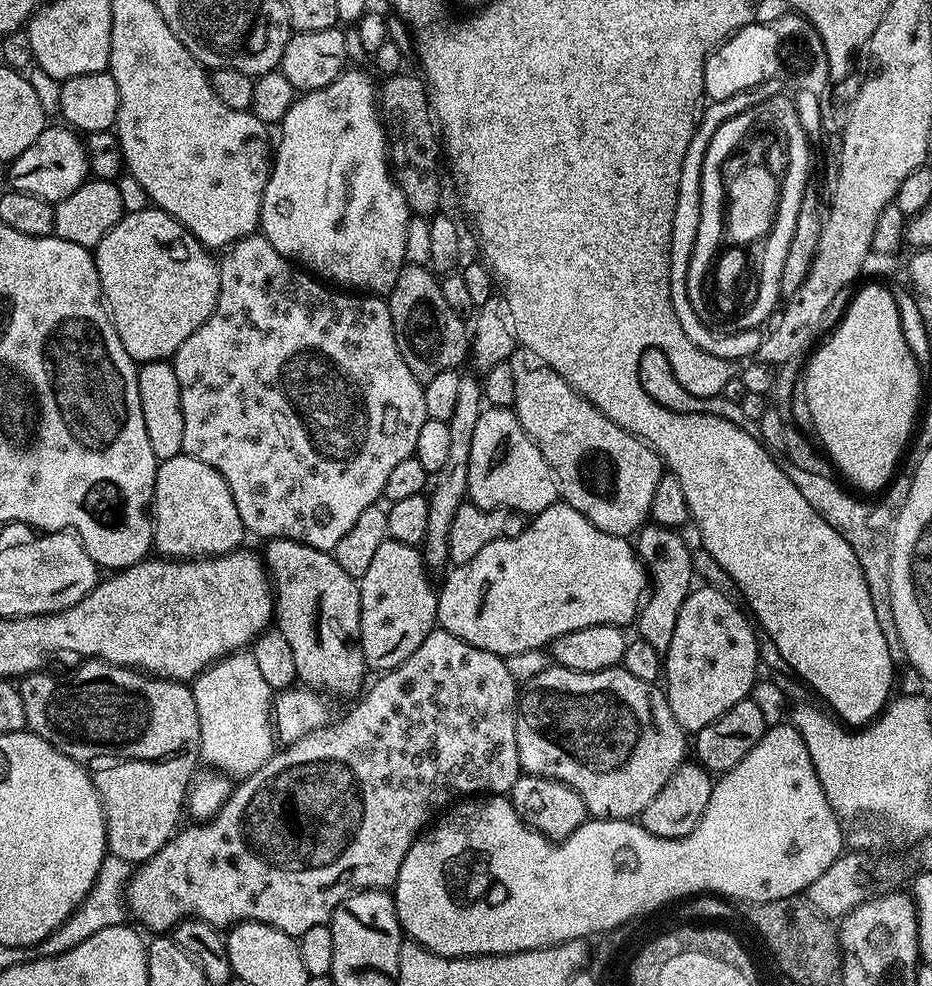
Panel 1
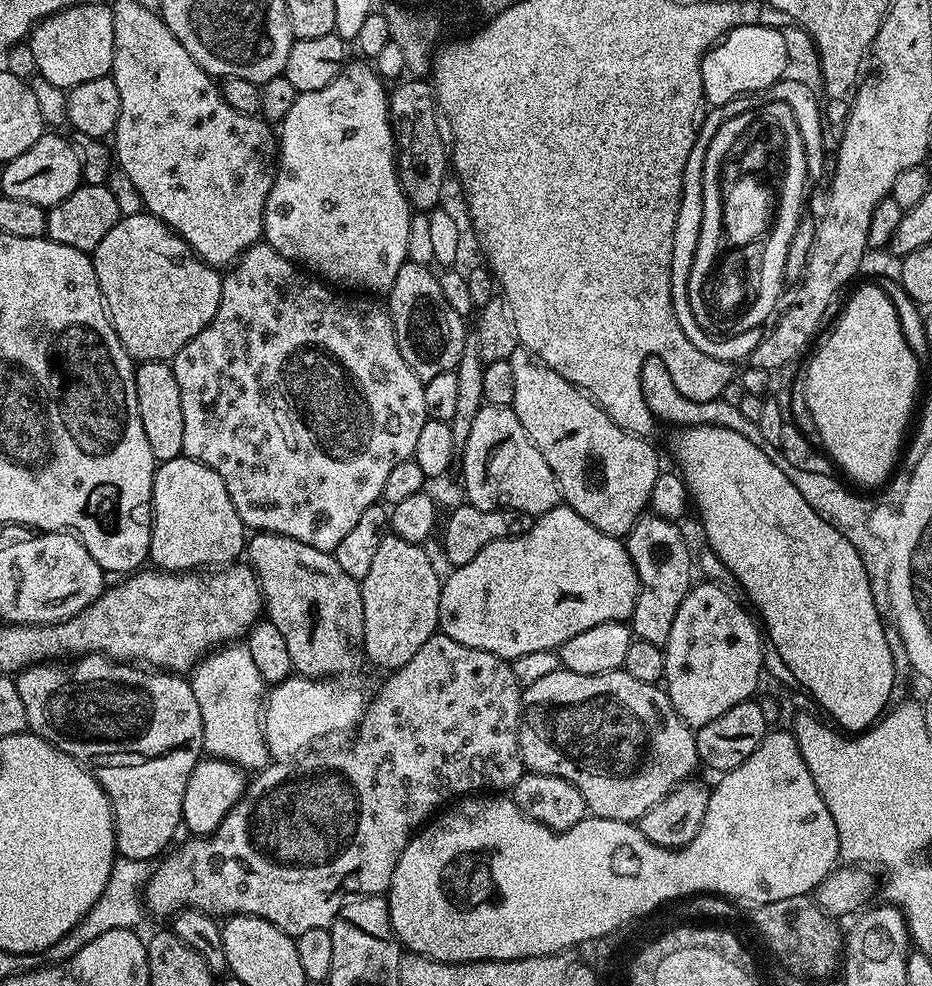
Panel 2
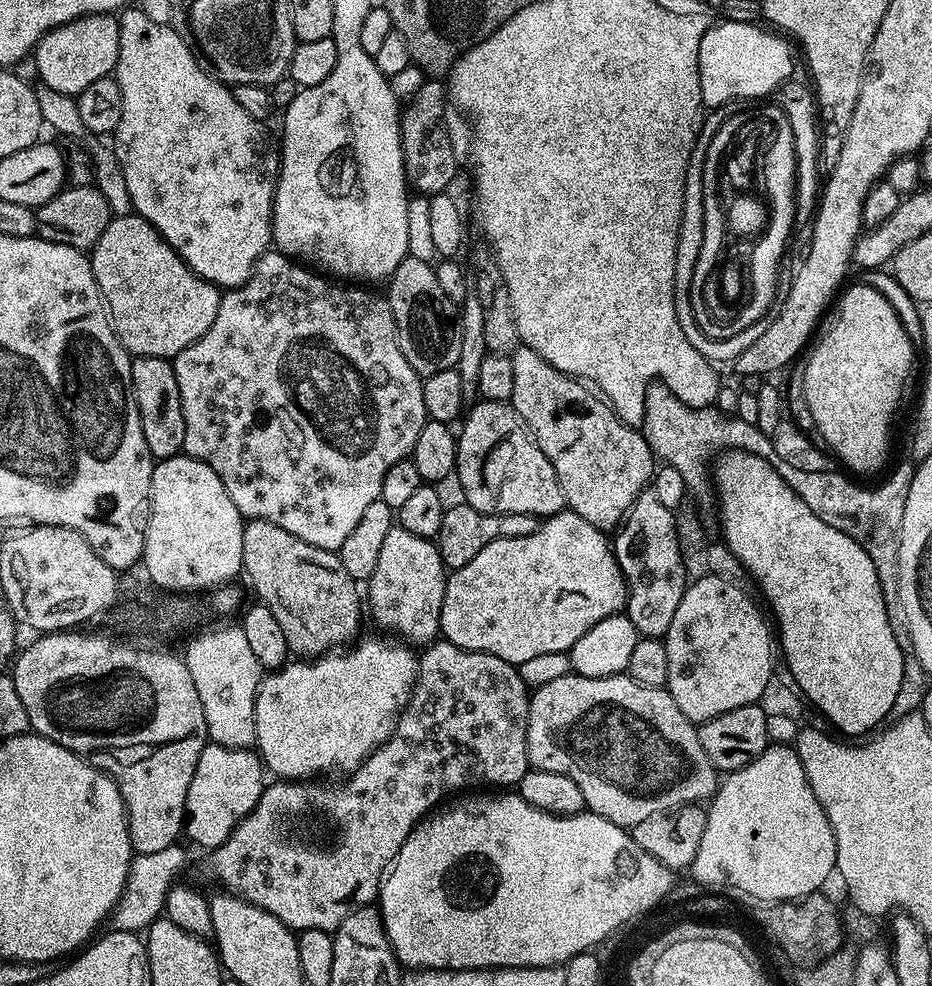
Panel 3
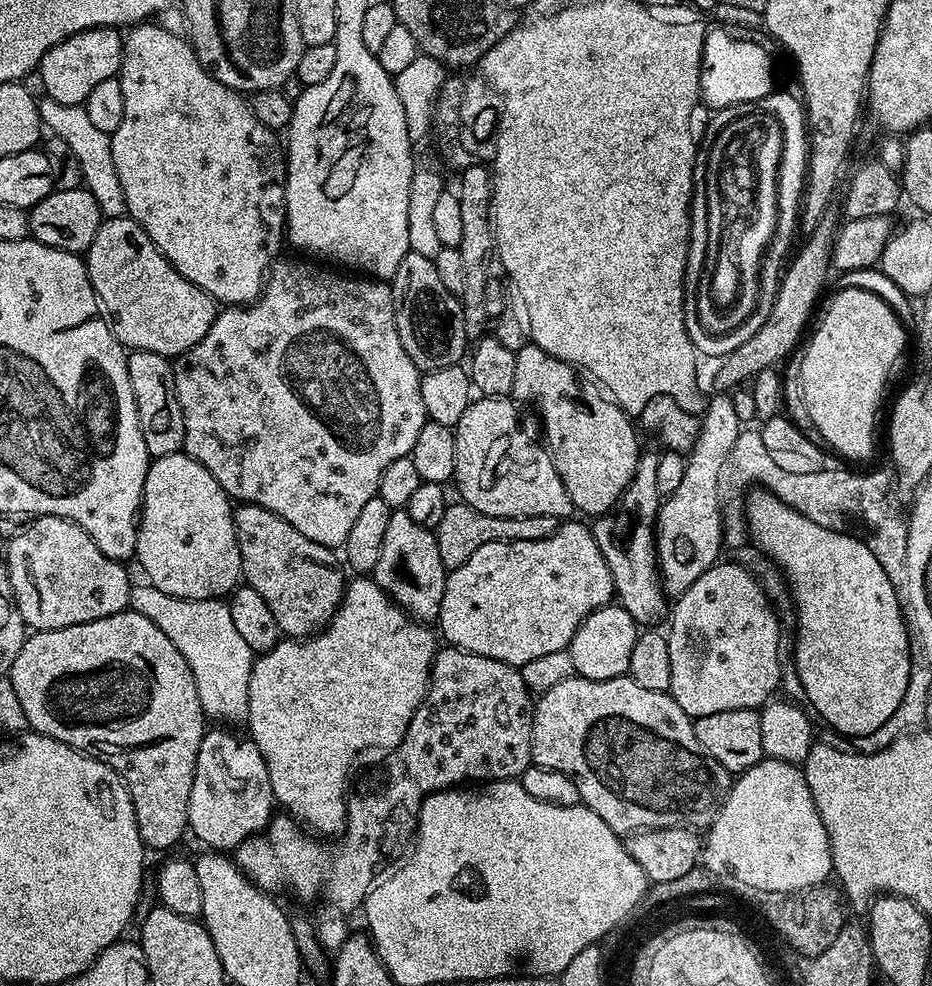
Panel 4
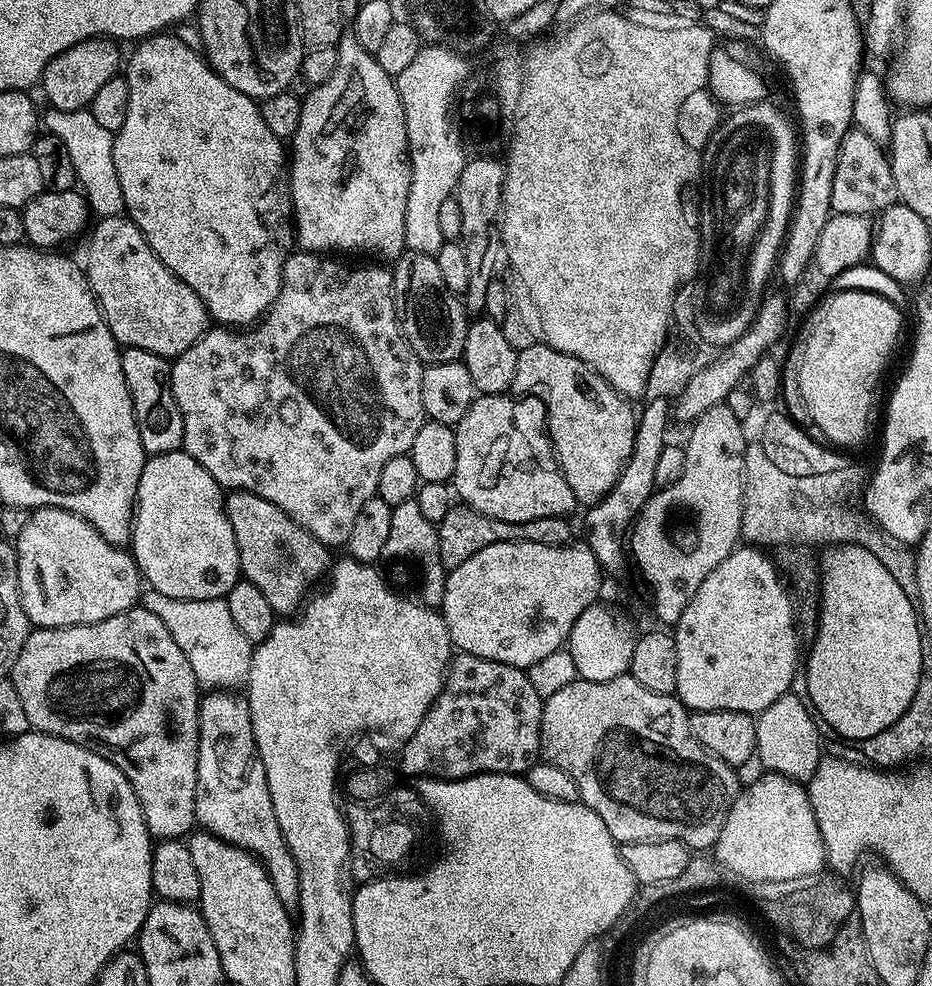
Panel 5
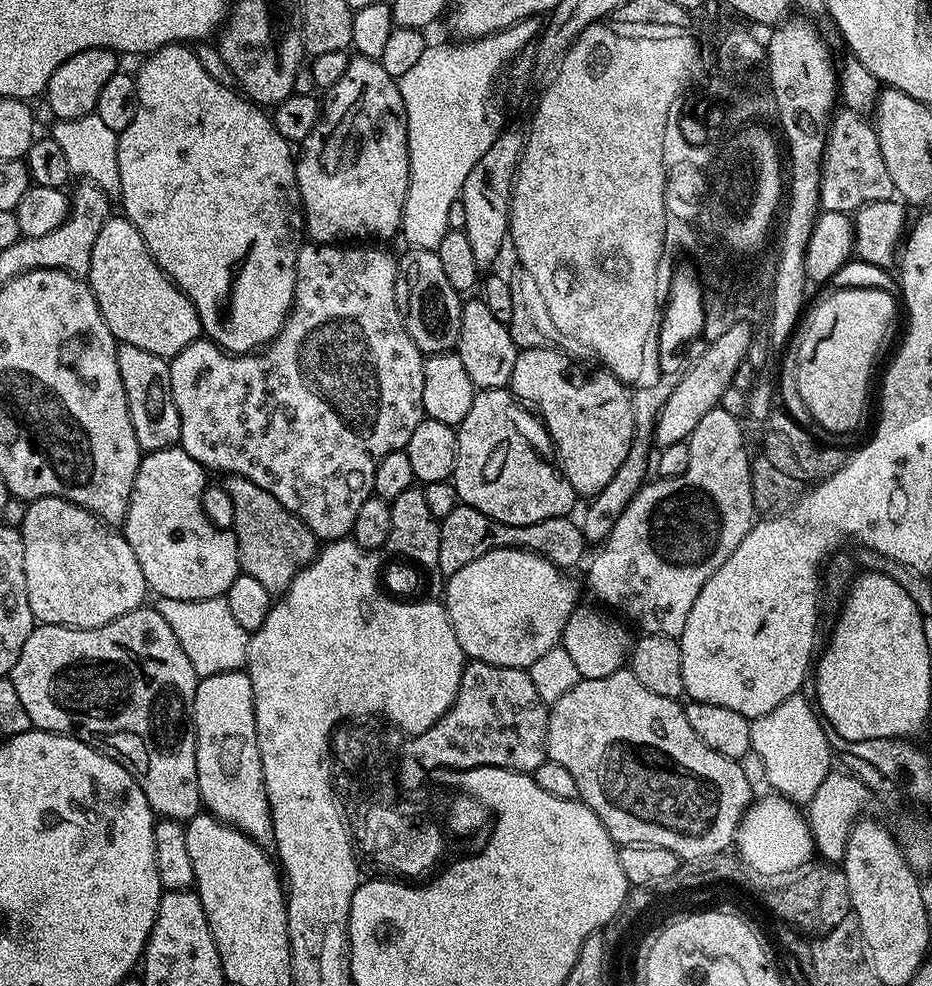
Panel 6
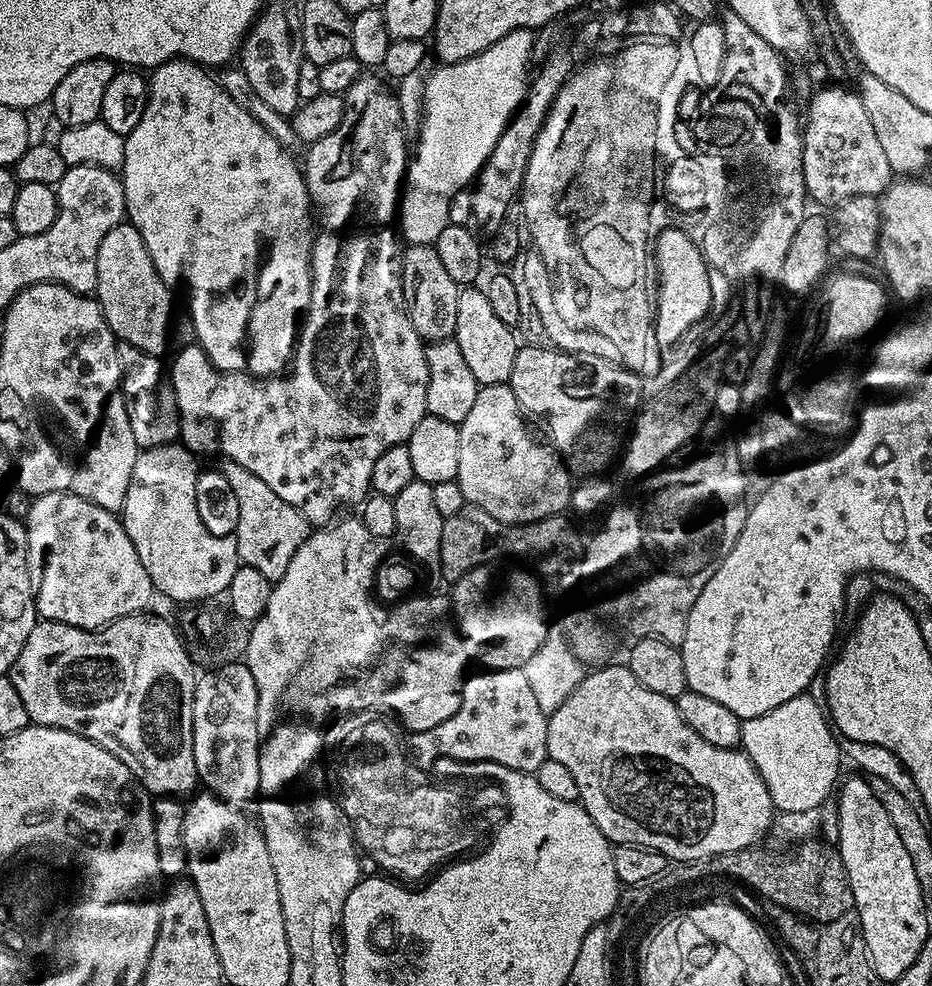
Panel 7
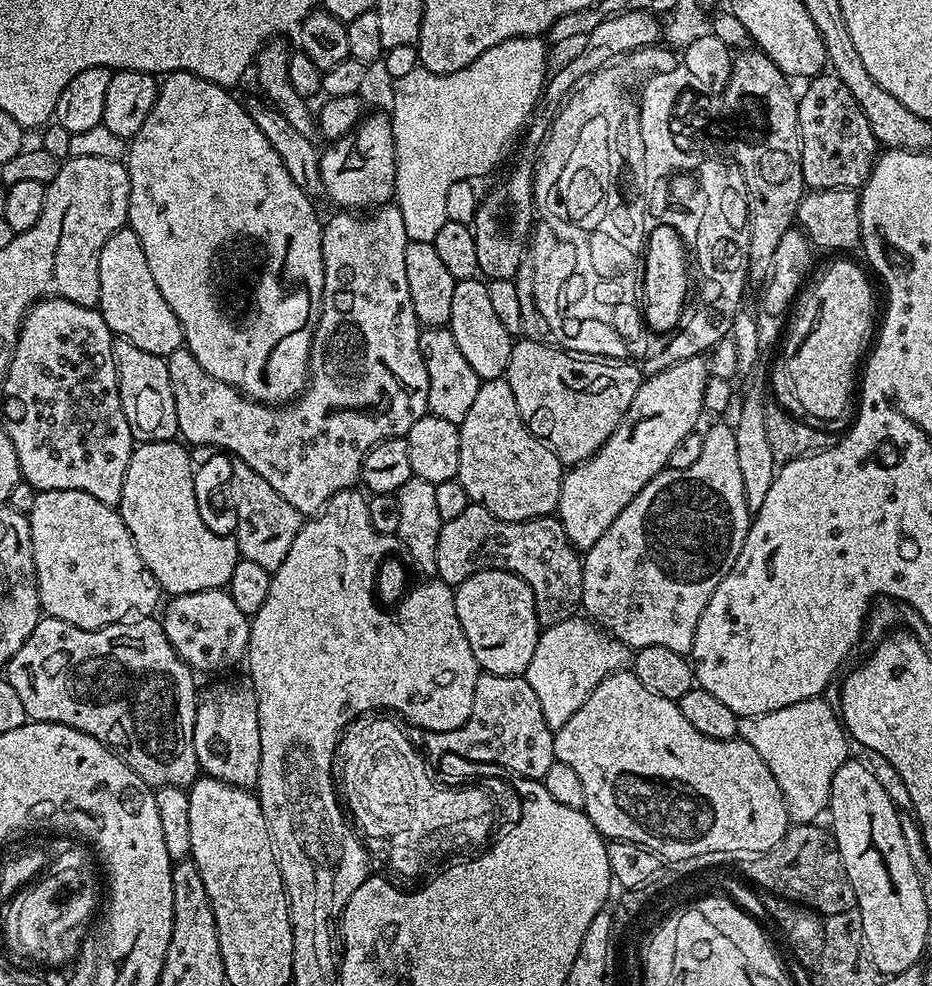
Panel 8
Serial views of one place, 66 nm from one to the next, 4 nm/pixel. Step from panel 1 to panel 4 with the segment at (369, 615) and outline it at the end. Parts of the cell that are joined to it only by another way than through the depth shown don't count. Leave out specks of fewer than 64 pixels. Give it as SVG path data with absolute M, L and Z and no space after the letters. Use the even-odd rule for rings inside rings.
M393 510L386 526L382 554L378 557L378 566L374 566L370 574L371 579L396 603L397 608L403 608L413 620L436 622L440 619L445 575L435 531L418 526L408 511Z

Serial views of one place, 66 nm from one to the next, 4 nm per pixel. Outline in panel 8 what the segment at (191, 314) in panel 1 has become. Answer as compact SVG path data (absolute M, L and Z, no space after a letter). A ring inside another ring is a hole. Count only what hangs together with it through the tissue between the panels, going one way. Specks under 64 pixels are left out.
M125 226L118 229L102 246L102 254L98 258L98 278L98 311L113 337L129 340L138 346L138 350L146 350L146 354L158 354L165 358L174 354L174 350L185 347L178 314L174 314L166 298L162 298L162 290L158 290L154 274L150 274L150 265L146 263L146 254L138 242L138 234L134 234L131 228Z

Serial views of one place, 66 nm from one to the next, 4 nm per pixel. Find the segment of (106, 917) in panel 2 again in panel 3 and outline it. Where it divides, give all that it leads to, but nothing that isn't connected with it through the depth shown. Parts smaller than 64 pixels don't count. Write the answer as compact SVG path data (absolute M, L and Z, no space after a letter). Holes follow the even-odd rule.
M183 843L166 846L166 850L154 850L154 854L141 852L133 855L132 865L126 878L126 886L120 900L112 909L110 924L118 932L143 933L153 922L161 919L166 894L177 883L180 871L188 864L188 852Z

